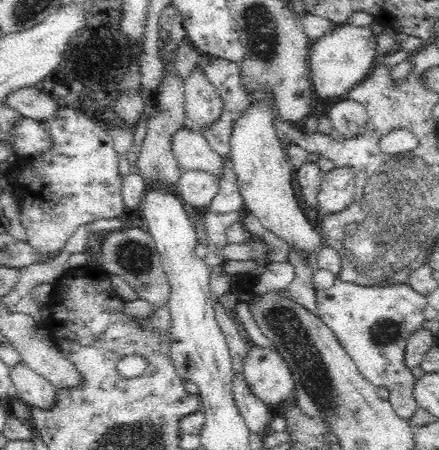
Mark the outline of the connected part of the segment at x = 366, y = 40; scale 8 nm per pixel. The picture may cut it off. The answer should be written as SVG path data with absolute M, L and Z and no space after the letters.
M340 24L321 39L312 42L308 66L315 96L319 99L346 96L357 83L360 83L381 60L377 57L376 37L370 26Z

